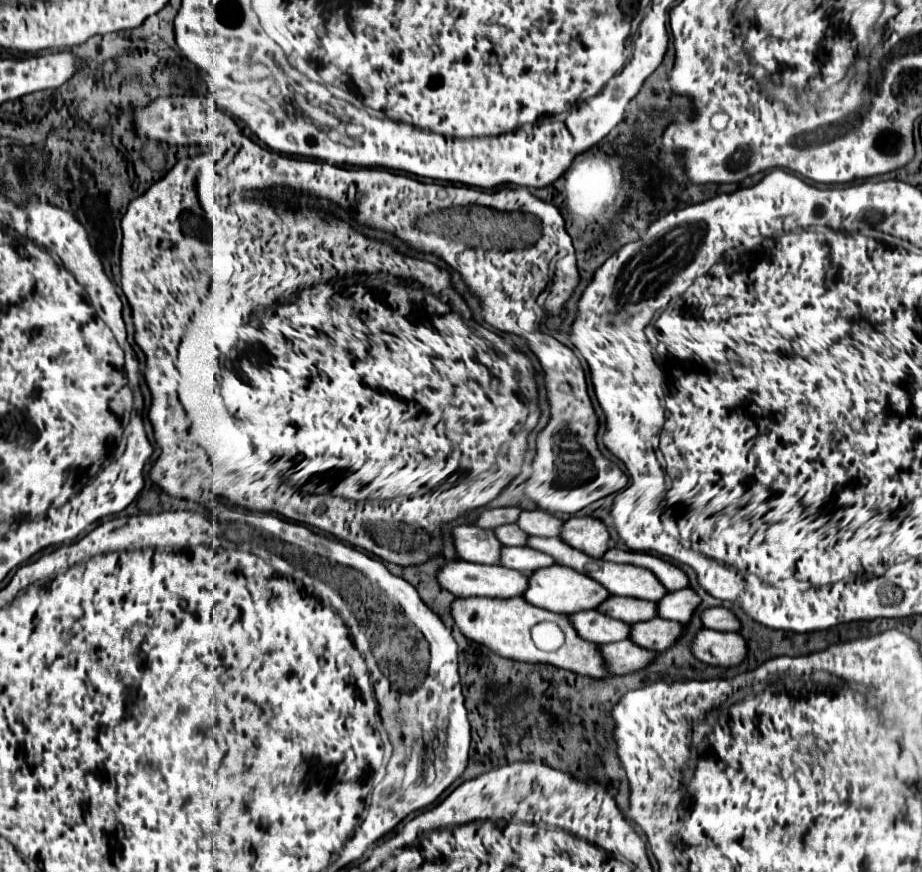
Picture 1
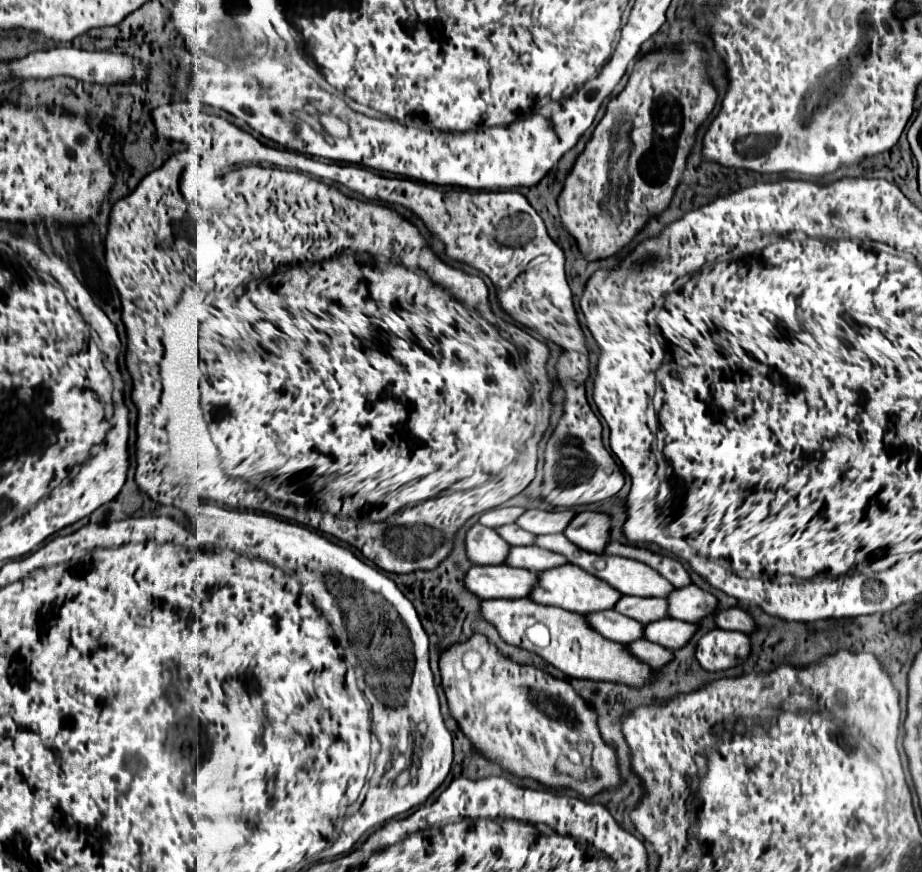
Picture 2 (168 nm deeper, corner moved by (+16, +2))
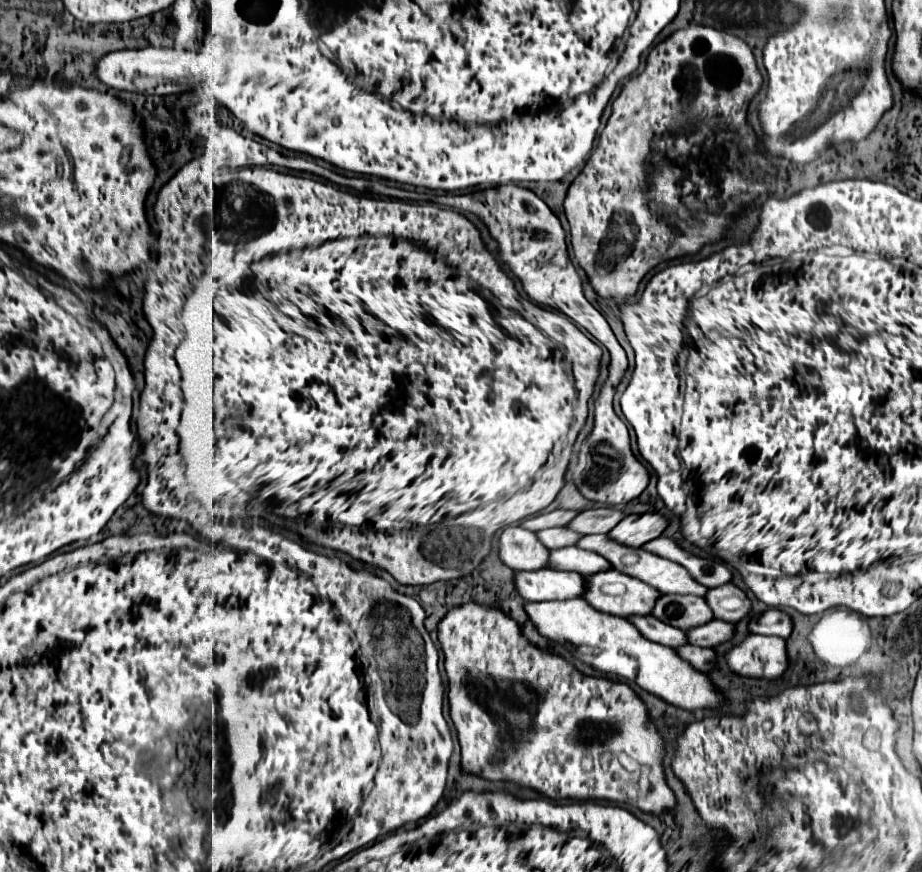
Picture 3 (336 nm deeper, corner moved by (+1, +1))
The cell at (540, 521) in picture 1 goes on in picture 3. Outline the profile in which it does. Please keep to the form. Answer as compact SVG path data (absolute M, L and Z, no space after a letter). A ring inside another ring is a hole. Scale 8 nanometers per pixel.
M591 508L579 512L579 516L569 524L571 530L581 534L607 534L613 530L625 514L615 508Z

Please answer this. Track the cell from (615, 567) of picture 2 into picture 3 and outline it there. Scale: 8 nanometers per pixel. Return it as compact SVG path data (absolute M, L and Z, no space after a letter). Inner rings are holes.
M593 534L593 536L585 536L579 540L577 544L579 548L585 548L585 550L593 550L597 554L601 554L603 558L607 558L615 570L623 572L623 574L629 574L633 578L639 578L641 582L647 582L649 586L661 590L661 594L695 594L695 596L705 596L707 594L707 588L699 582L693 580L693 576L683 568L679 566L677 562L671 562L667 558L661 558L657 554L651 554L643 548L629 548L629 546L623 546L615 540L611 540L609 536L603 536L603 534Z

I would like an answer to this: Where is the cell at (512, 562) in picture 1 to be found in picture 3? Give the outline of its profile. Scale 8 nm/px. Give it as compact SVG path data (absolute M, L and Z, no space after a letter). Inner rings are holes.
M577 546L551 550L549 562L551 562L551 568L555 568L555 570L571 570L571 572L587 574L587 576L611 570L611 564L603 556L577 548Z

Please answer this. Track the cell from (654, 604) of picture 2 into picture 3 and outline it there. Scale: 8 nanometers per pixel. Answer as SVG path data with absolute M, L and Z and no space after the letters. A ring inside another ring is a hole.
M679 594L661 596L655 604L653 616L681 630L691 630L713 620L713 612L705 598Z

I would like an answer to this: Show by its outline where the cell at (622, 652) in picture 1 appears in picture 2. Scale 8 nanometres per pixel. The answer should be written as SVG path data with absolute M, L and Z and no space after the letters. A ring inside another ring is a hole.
M638 639L638 641L628 643L626 649L628 649L630 655L634 655L638 661L650 665L652 669L658 669L660 665L666 665L672 659L672 651L664 649L662 645L644 641L644 639Z

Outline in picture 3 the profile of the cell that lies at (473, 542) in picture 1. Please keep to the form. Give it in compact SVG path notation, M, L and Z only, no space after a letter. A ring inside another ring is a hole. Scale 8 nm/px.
M509 526L499 540L499 556L515 570L541 570L549 566L549 550L539 542L535 532L521 526Z

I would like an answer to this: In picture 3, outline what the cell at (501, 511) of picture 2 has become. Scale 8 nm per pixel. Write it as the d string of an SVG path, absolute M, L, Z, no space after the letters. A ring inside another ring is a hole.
M555 510L555 512L545 512L535 518L527 518L521 522L523 528L529 528L533 532L545 530L545 528L563 528L567 526L579 512L577 510Z

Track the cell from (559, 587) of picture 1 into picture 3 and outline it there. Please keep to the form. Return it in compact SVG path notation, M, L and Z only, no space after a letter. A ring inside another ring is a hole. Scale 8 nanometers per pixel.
M617 570L599 572L587 578L585 600L599 612L613 616L645 616L655 608L659 590Z

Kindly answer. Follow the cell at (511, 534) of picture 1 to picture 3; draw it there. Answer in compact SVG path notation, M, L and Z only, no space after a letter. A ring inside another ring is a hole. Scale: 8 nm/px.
M547 528L547 530L541 530L537 532L539 540L549 548L549 550L555 550L555 548L565 548L565 546L575 546L583 534L579 532L573 532L569 528Z

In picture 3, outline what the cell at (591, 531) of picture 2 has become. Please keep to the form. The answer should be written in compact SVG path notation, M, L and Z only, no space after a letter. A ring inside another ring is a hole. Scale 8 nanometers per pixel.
M657 512L641 516L629 514L609 532L609 538L631 548L641 548L643 544L659 538L665 532L667 524L667 518Z

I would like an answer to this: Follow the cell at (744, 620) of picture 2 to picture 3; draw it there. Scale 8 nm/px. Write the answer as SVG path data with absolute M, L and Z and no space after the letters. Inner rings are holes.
M769 608L767 612L763 612L757 620L753 620L749 624L749 630L753 634L789 638L791 632L793 632L793 620L791 620L791 616L787 612L777 610L777 608Z

